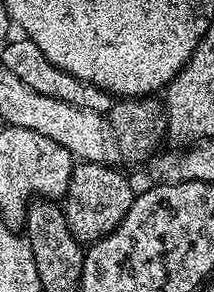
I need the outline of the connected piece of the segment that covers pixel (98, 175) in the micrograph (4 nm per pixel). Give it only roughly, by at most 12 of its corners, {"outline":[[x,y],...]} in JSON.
{"outline":[[78,161],[63,199],[77,241],[105,238],[135,189],[104,161]]}

